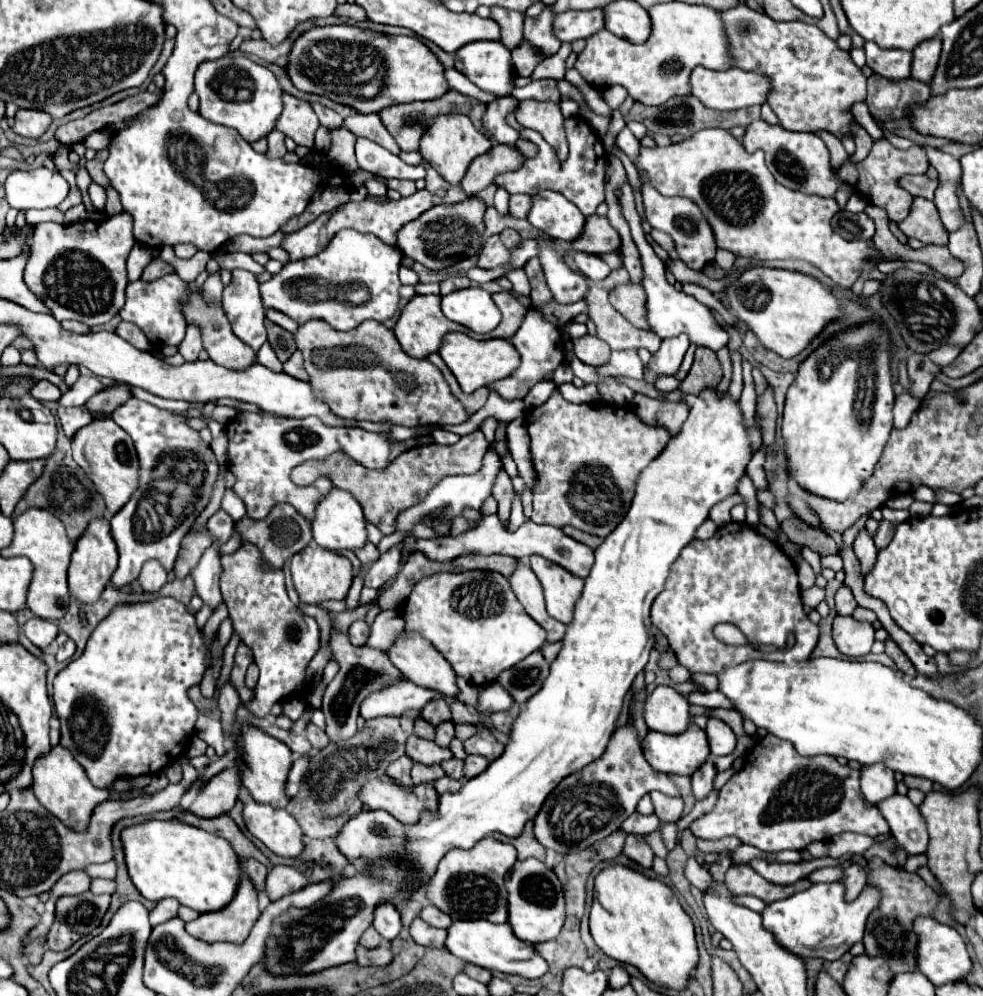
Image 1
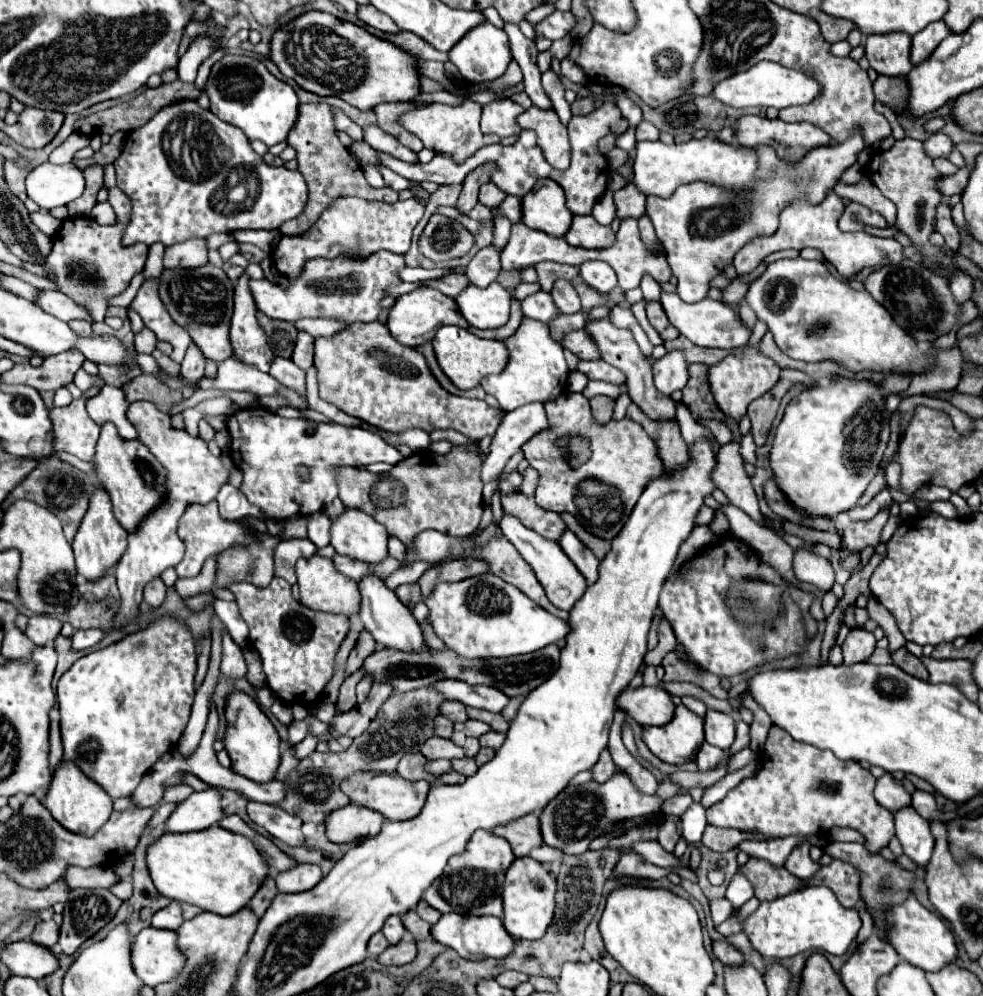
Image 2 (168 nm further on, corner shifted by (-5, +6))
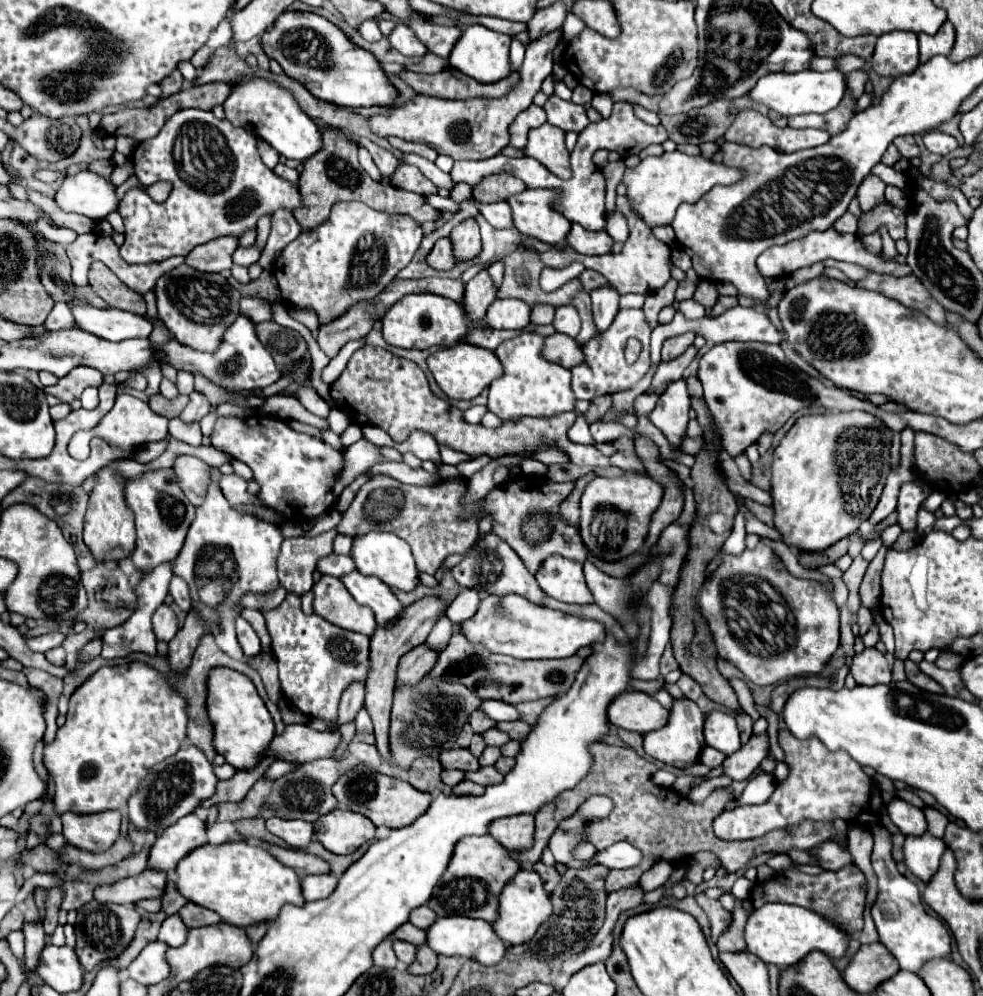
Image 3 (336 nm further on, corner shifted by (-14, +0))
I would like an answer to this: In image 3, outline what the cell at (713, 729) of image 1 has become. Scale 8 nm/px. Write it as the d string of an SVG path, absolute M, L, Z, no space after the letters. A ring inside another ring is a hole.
M710 712L704 722L704 738L706 744L730 756L740 750L740 734L732 714L726 712Z

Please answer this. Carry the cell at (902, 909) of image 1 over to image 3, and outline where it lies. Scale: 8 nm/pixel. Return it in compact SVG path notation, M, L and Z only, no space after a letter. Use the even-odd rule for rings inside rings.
M824 842L822 846L818 846L816 852L810 852L810 856L818 862L818 866L822 866L824 870L838 870L842 866L852 864L852 856L848 850L842 850L838 844L834 842Z

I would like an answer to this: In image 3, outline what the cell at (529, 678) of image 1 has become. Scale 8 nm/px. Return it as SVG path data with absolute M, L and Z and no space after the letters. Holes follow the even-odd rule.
M456 630L448 646L442 650L436 666L428 672L428 676L442 676L448 682L460 682L466 688L474 690L482 700L502 700L506 704L520 704L526 700L554 698L564 694L574 684L576 672L582 664L584 660L580 656L570 656L562 660L522 662L504 654L490 654L490 650L486 650L484 646L474 646L472 642L466 642L466 636L460 630Z

